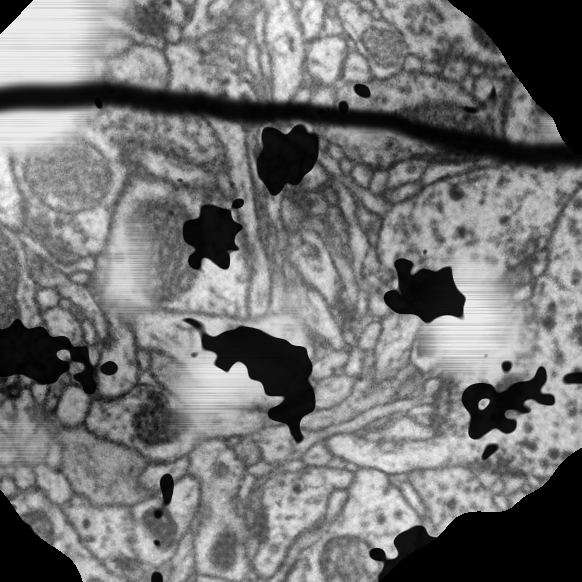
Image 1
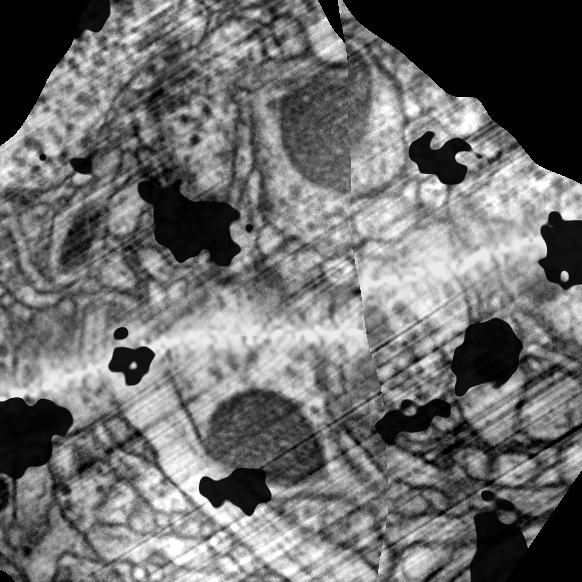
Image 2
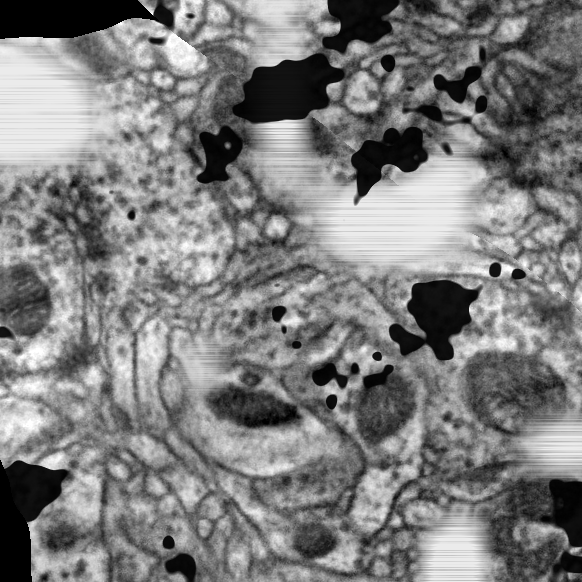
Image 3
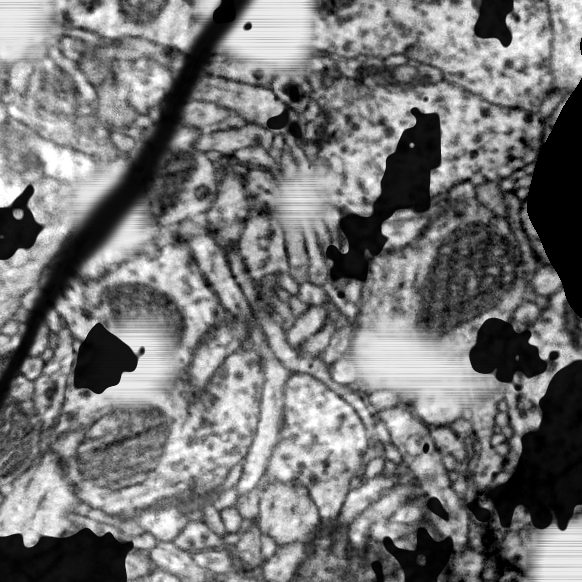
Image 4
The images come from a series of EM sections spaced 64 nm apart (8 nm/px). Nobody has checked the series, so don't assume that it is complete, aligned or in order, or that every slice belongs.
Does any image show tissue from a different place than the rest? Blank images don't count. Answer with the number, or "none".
none

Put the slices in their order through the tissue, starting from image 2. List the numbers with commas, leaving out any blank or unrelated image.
2, 1, 4, 3

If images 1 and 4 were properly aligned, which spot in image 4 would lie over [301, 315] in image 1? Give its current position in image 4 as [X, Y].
[219, 195]

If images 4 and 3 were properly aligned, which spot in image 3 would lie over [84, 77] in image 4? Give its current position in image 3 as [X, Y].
[154, 569]

